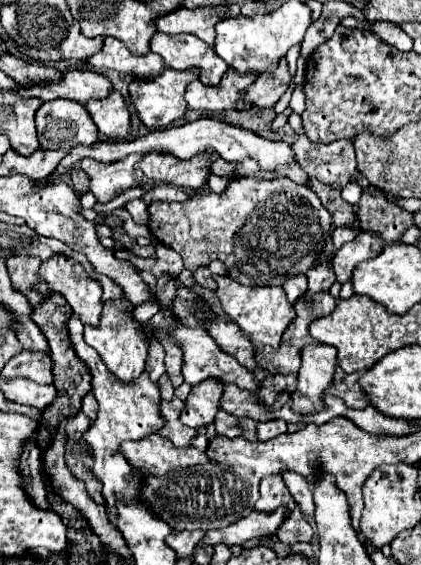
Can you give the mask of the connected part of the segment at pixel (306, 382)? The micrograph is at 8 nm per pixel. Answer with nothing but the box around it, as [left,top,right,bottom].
[292,345,336,415]

